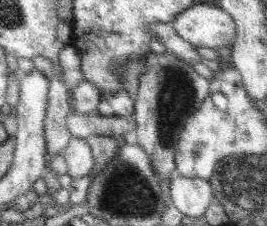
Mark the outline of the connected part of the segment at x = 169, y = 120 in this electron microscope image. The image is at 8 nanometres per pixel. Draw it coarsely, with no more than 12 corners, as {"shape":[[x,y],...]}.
{"shape":[[171,51],[144,58],[132,117],[157,180],[210,81]]}

